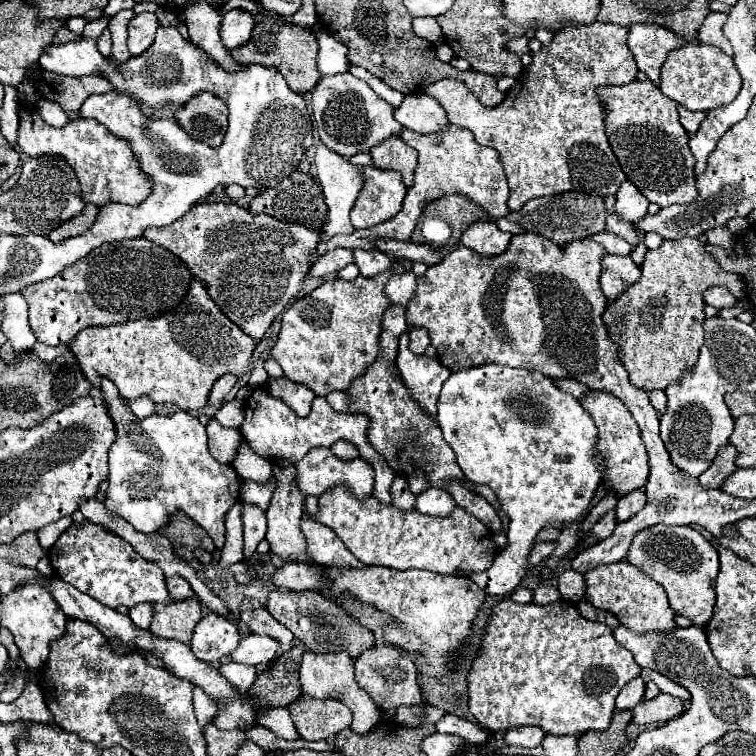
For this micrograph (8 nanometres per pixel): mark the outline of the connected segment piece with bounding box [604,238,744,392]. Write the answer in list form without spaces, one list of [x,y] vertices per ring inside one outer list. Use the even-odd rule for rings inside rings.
[[[698,238],[666,240],[658,250],[648,250],[642,264],[642,278],[638,284],[630,286],[616,302],[608,304],[604,312],[604,322],[608,326],[610,338],[620,344],[620,360],[630,374],[630,382],[642,390],[664,390],[666,386],[678,382],[684,370],[690,370],[698,358],[698,350],[704,344],[704,300],[702,292],[710,286],[724,286],[737,299],[744,296],[744,280],[738,274],[718,268],[718,262],[706,250]]]

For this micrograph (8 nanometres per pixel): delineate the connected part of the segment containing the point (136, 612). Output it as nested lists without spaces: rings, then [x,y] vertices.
[[[136,604],[134,608],[130,608],[128,616],[138,628],[148,630],[148,626],[152,622],[152,604]]]

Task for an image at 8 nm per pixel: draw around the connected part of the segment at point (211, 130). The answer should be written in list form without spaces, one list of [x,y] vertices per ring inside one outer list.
[[[200,92],[176,110],[174,118],[190,138],[216,148],[228,128],[228,106],[214,94]]]

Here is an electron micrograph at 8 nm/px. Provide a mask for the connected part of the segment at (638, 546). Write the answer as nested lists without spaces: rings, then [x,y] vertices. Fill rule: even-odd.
[[[652,526],[636,534],[626,560],[664,586],[672,610],[680,616],[690,618],[696,626],[706,626],[710,622],[716,604],[714,586],[720,562],[716,548],[698,530],[692,526]]]

